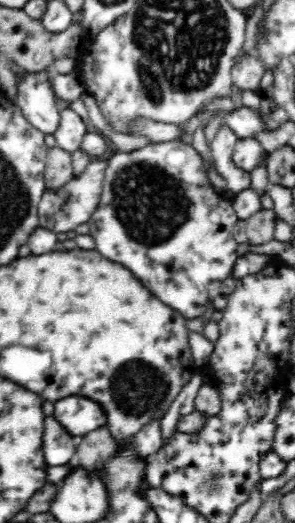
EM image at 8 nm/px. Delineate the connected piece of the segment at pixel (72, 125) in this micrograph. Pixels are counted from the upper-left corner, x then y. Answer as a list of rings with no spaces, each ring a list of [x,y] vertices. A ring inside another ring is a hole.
[[[69,107],[62,109],[59,112],[59,126],[53,132],[56,146],[70,153],[79,150],[85,133],[90,129],[86,128],[85,123],[75,111]]]

